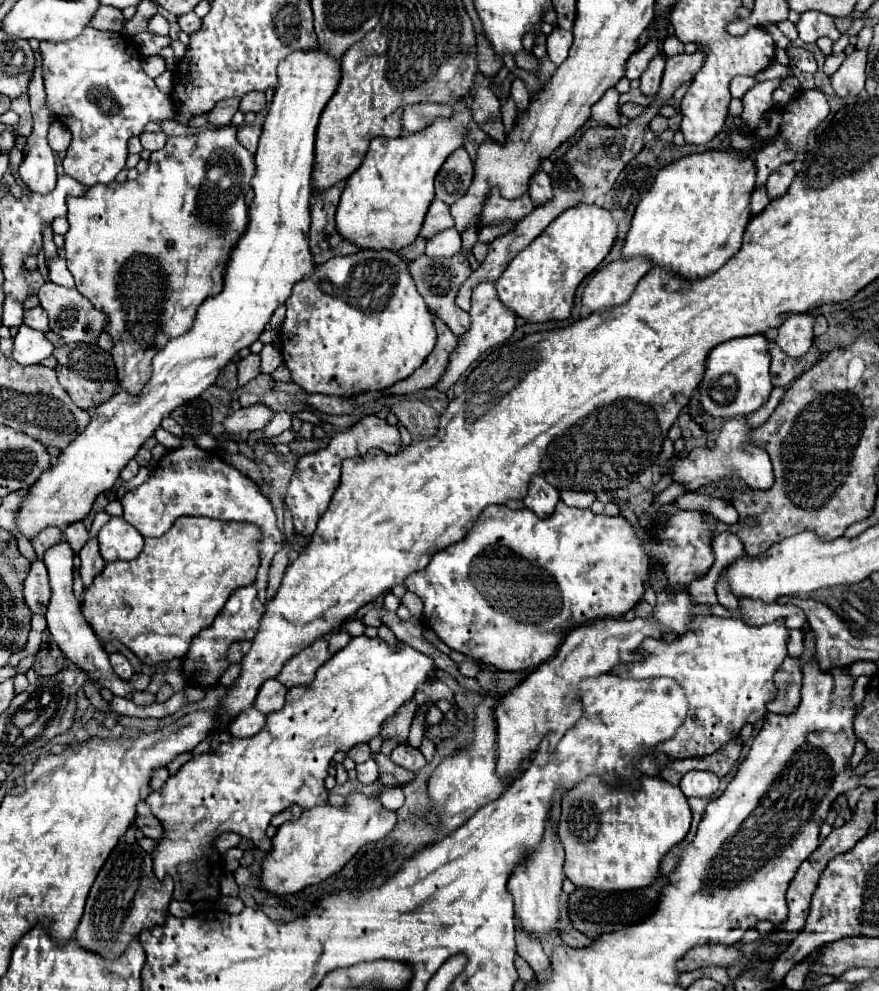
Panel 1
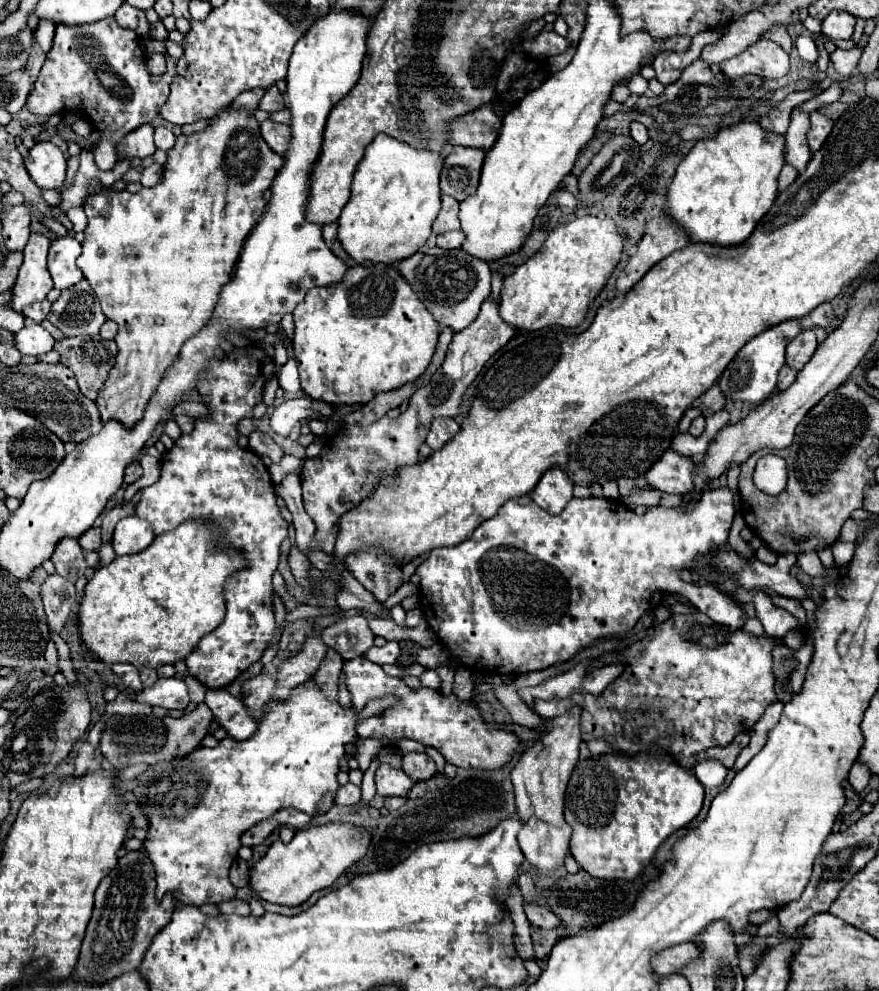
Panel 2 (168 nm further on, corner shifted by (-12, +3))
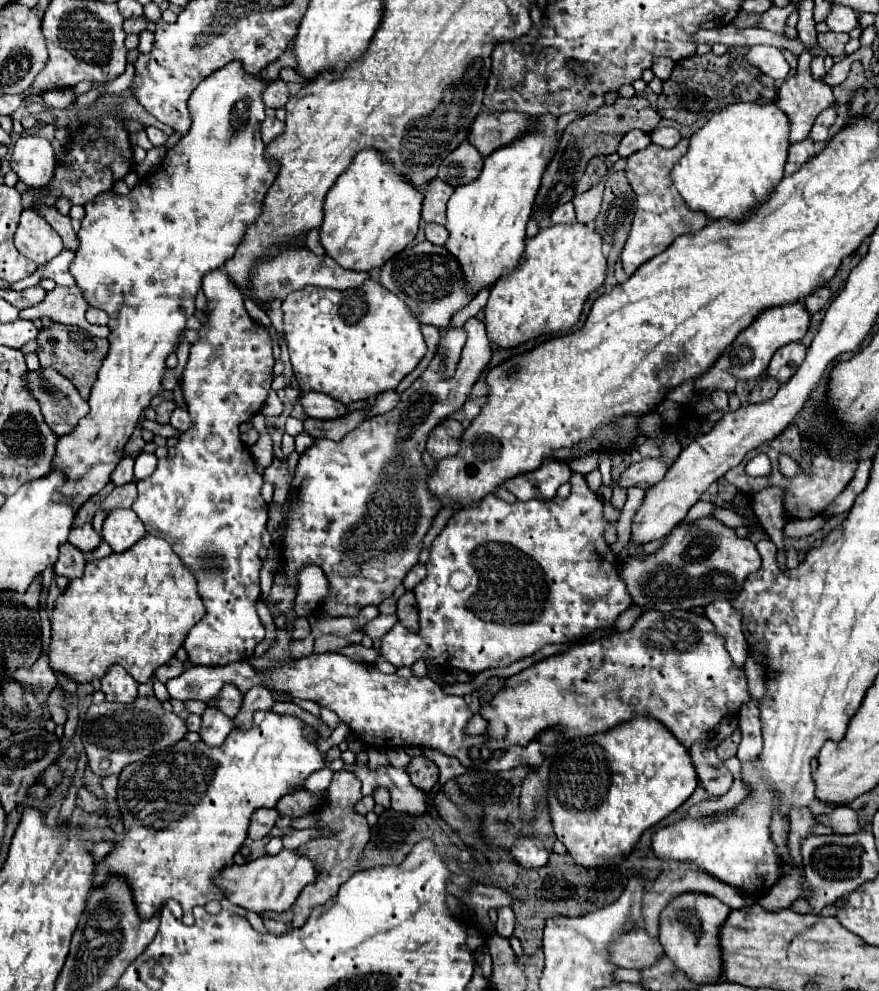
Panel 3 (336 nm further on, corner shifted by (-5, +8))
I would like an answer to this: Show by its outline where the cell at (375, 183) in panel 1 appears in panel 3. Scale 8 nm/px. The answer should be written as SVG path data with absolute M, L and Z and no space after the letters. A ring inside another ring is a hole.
M361 150L325 198L325 218L319 228L321 244L343 268L371 272L399 254L417 236L421 204L423 192L397 172L381 150Z

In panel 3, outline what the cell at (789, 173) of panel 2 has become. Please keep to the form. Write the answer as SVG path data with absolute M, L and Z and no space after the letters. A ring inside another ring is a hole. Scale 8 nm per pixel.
M807 138L807 140L803 140L803 144L793 144L791 148L789 148L789 162L799 162L799 164L803 164L803 162L807 162L811 156L815 156L815 152L817 152L817 144L811 144L811 140Z

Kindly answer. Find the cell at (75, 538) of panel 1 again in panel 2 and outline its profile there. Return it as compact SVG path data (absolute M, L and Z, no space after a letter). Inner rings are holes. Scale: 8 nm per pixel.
M90 527L86 533L80 535L78 539L80 547L84 551L98 551L100 545L102 545L102 539L100 539L100 527Z

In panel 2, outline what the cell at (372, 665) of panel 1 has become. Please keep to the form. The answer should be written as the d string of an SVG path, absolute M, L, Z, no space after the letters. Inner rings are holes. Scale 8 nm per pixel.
M308 681L308 685L298 685L298 689L294 689L294 693L290 693L288 699L280 701L280 703L270 703L266 705L264 709L264 717L258 721L258 733L254 733L254 737L246 739L246 741L234 741L230 737L222 739L216 747L208 749L208 747L198 747L194 749L192 753L184 755L184 757L176 757L172 761L162 761L158 765L152 765L148 769L144 769L138 777L136 777L136 785L132 789L132 795L134 795L134 801L140 805L140 811L148 817L150 821L150 827L148 827L148 835L144 839L144 849L148 853L148 859L152 861L154 865L154 873L156 873L156 897L160 899L164 893L172 893L174 899L178 899L180 903L186 903L186 905L204 905L204 903L222 903L222 901L230 901L236 897L236 887L230 883L228 879L228 871L230 871L230 865L232 861L238 857L238 847L240 847L240 835L256 825L258 821L262 819L268 819L272 817L278 809L282 807L294 807L298 811L304 811L308 813L310 817L316 815L316 805L320 801L320 797L324 793L336 793L338 791L338 781L336 781L336 773L338 773L338 761L344 753L344 745L346 743L354 743L358 741L358 733L356 733L356 723L362 721L362 719L368 719L368 717L374 717L374 715L380 715L384 709L388 709L390 705L394 705L396 697L394 695L386 695L382 699L374 699L370 701L360 713L354 711L354 709L342 709L336 701L328 701L324 697L324 693L318 689L318 685L314 681Z

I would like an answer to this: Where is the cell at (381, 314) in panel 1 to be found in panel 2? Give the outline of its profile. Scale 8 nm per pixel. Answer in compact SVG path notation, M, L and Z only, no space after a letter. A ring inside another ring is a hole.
M356 265L340 285L310 289L292 315L296 325L292 345L302 391L330 405L364 405L378 393L398 389L418 379L426 371L438 343L440 325L392 265Z

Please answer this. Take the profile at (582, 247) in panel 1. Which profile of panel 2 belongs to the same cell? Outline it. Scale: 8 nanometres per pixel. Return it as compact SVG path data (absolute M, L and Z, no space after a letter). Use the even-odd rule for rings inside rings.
M578 215L566 225L558 225L534 257L504 277L500 317L520 331L538 331L550 325L578 327L588 313L588 305L600 295L618 265L622 243L624 239L608 217Z

